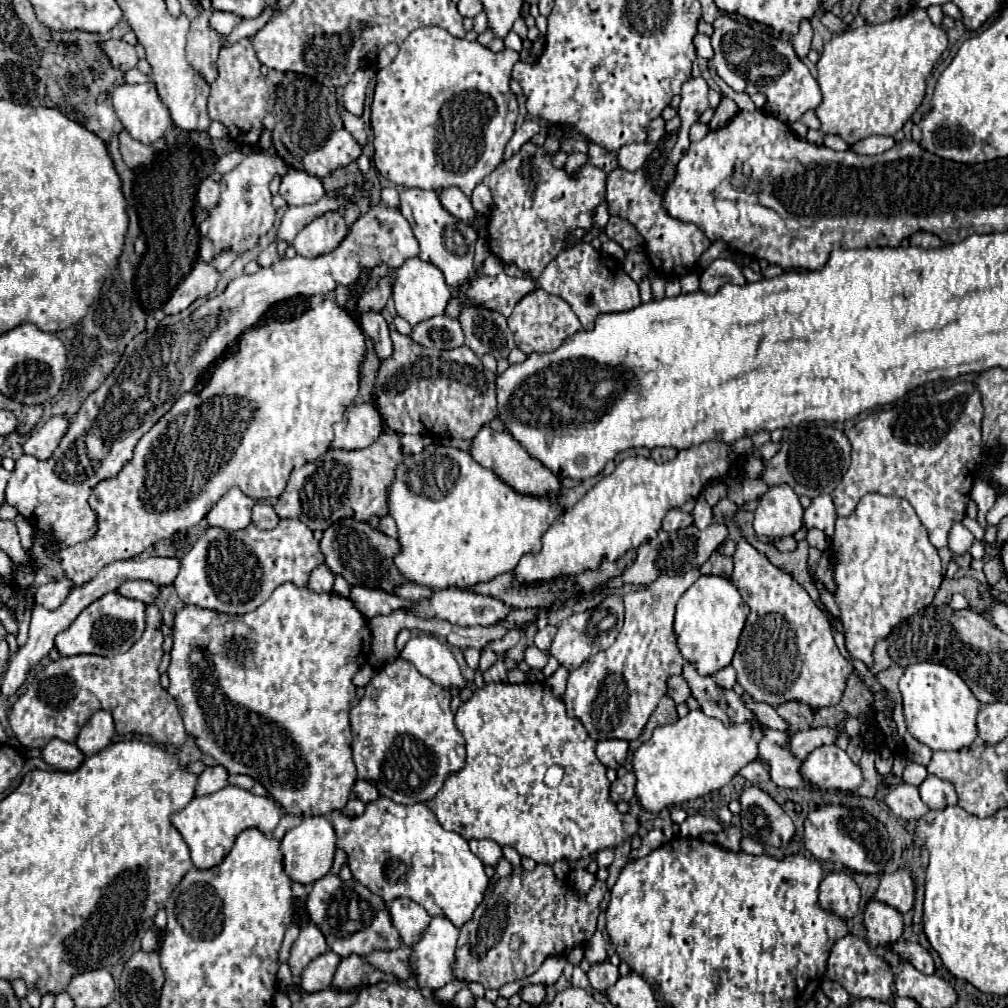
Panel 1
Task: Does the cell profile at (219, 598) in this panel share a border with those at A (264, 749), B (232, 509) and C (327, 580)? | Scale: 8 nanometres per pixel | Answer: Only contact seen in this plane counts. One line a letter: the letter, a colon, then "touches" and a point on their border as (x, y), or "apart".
A: touches (248, 611)
B: touches (228, 529)
C: touches (311, 572)

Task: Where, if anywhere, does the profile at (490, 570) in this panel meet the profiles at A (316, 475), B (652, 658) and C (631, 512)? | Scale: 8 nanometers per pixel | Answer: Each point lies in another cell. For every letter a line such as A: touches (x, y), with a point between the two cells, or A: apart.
A: touches (391, 483)
B: apart
C: touches (540, 543)

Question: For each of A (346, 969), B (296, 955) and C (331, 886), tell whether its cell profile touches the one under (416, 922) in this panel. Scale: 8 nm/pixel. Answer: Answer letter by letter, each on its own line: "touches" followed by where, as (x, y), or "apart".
A: apart
B: apart
C: touches (392, 923)

